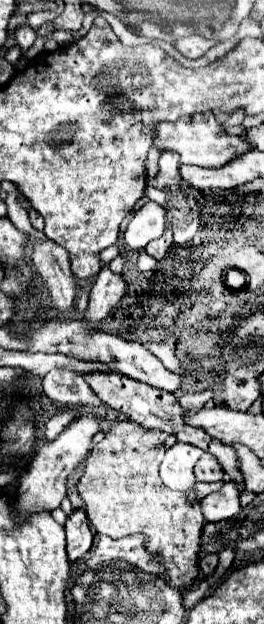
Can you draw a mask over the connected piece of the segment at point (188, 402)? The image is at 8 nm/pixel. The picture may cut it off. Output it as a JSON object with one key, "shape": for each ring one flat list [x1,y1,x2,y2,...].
{"shape":[[211,388,207,392,201,392,201,394,187,394,187,396,181,396,179,398,179,404,187,410,195,410,195,408,201,408,209,398,213,398,214,392]]}

